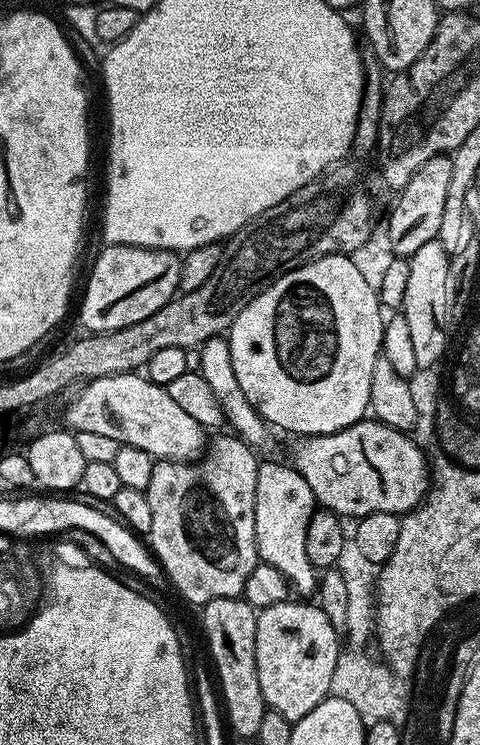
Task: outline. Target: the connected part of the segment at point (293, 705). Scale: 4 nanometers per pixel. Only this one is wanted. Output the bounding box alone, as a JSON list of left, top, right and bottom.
[254,598,341,722]

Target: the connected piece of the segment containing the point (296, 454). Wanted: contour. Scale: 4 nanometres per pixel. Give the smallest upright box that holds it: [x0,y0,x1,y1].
[290,418,430,518]

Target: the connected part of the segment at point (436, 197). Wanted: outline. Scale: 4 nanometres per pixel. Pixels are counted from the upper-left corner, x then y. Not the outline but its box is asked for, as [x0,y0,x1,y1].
[388,156,452,258]

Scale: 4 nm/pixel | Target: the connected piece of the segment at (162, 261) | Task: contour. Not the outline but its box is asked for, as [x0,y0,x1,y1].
[80,244,181,333]

